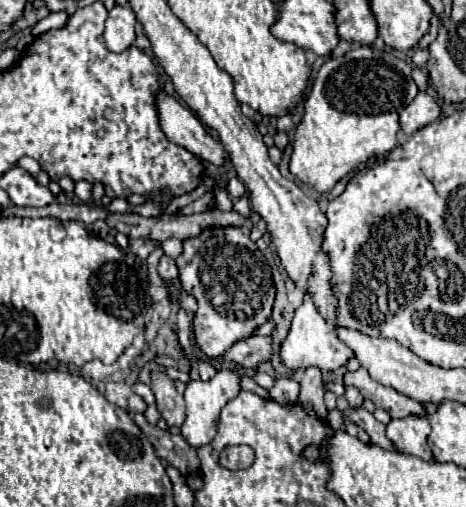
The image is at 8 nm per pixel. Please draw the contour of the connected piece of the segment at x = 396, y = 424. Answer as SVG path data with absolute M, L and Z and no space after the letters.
M407 415L403 419L391 419L387 425L387 437L395 443L395 449L421 457L423 461L433 461L431 449L427 445L429 431L431 425L425 415Z

